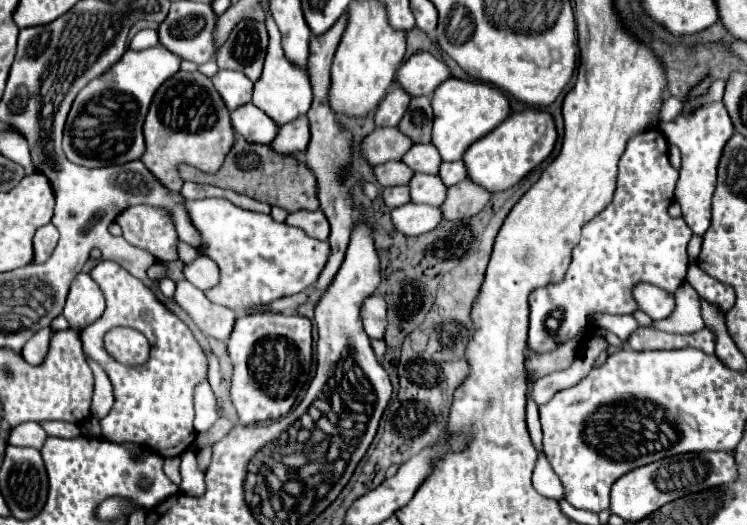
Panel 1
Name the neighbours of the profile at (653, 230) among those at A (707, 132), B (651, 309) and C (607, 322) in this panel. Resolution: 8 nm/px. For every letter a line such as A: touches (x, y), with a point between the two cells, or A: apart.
A: touches (663, 133)
B: touches (653, 285)
C: touches (609, 313)

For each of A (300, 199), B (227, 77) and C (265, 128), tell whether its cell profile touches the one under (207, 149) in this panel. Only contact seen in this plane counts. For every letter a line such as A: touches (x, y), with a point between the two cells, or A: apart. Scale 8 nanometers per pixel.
A: touches (199, 168)
B: touches (219, 94)
C: touches (231, 124)

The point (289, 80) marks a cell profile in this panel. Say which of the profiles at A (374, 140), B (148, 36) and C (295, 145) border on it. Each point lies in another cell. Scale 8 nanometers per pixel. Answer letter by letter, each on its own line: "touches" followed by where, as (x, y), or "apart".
A: apart
B: apart
C: touches (293, 119)

